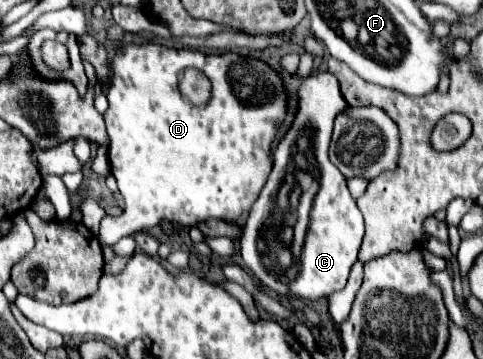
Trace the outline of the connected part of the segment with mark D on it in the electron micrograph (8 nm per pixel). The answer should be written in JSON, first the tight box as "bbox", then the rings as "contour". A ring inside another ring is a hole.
{"bbox":[97,42,287,246],"contour":[[[147,42],[141,46],[121,46],[109,62],[109,70],[109,108],[103,118],[109,132],[111,174],[117,178],[123,200],[127,200],[127,210],[119,218],[101,220],[97,238],[103,246],[113,246],[119,238],[131,236],[133,232],[149,230],[161,220],[183,226],[195,226],[209,218],[235,222],[245,210],[251,210],[269,176],[273,164],[271,142],[287,110],[285,90],[273,68],[261,60],[245,58],[235,52],[203,54],[197,50],[167,48]],[[187,66],[203,70],[211,80],[211,100],[201,108],[183,100],[179,94],[177,78]]]}

